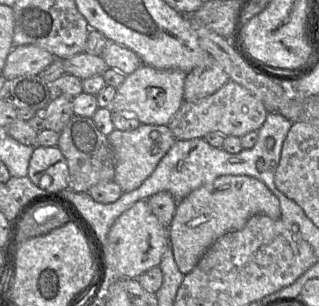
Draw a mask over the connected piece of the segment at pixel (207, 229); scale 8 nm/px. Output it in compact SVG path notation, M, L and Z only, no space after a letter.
M223 175L202 187L193 190L177 203L173 220L168 227L169 244L175 262L184 275L190 273L202 258L207 249L220 237L227 233L240 230L248 219L254 215L266 215L272 219L281 217L278 198L260 180L245 175Z

